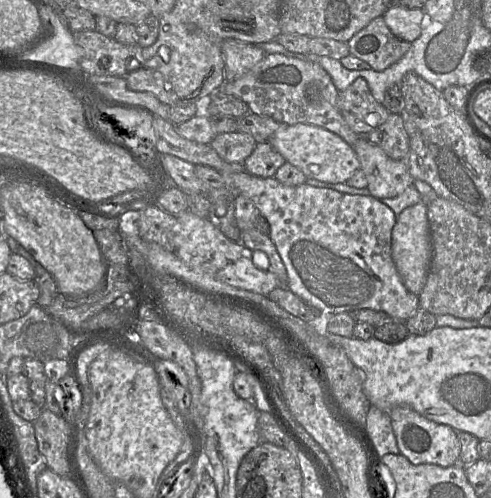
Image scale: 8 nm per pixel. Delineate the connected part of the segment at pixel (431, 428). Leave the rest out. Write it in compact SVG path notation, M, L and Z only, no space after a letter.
M399 405L389 411L393 432L400 454L412 464L437 464L441 467L454 465L460 456L457 432L449 425L435 423L407 405Z

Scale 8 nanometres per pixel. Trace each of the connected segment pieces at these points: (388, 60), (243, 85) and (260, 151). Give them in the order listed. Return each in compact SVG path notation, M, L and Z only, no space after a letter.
M383 16L372 20L348 42L350 55L369 64L375 71L383 71L400 61L411 43L396 37Z
M278 53L266 54L259 63L243 76L232 81L225 81L221 90L228 95L243 100L248 105L250 113L268 116L281 124L312 124L335 133L351 146L354 145L359 137L365 137L357 135L348 126L338 109L339 91L330 75L319 63L314 61Z
M269 141L257 143L253 152L244 160L245 171L261 178L274 177L276 171L286 162Z

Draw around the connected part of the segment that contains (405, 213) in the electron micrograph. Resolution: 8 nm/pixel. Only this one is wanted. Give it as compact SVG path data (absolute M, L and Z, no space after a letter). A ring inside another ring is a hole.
M420 202L407 207L398 215L392 231L392 258L405 287L419 296L423 290L432 260L432 243L427 217L428 205Z

